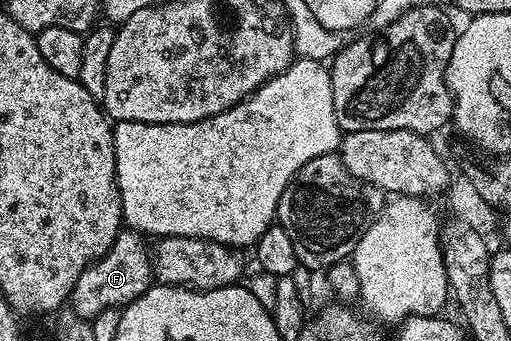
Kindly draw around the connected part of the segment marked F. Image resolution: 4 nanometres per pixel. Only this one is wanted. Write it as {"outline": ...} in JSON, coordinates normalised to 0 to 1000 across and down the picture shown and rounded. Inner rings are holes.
{"outline":[[[231,683],[225,713],[217,713],[211,736],[192,765],[178,768],[162,806],[155,806],[139,874],[143,915],[180,935],[211,903],[237,906],[254,894],[264,877],[272,877],[272,865],[286,859],[303,824],[303,765],[290,713],[294,716],[274,683]]]}

